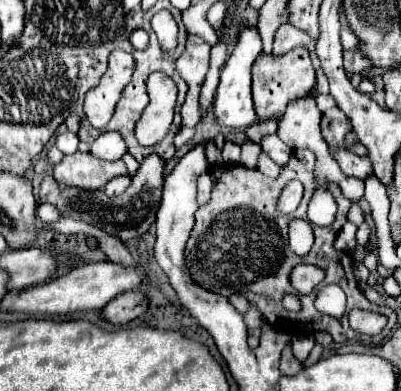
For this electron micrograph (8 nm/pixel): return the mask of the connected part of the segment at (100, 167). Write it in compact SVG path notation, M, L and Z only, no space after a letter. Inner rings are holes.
M73 153L53 167L59 187L77 187L85 191L103 189L113 177L129 175L123 161L101 161L91 153Z

